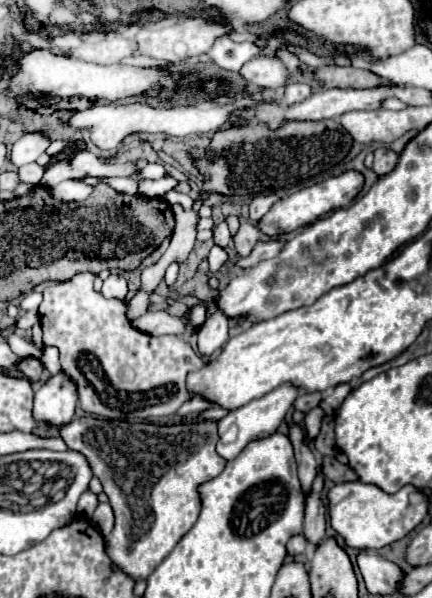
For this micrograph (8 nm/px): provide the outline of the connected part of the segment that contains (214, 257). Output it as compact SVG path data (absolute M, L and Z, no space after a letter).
M215 245L215 247L209 251L209 257L207 257L207 263L209 263L211 271L219 271L219 267L221 267L225 261L227 261L225 249L221 249L221 247Z

